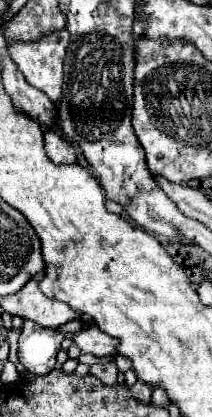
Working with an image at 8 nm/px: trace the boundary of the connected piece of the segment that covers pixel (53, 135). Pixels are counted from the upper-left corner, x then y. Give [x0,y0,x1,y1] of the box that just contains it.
[44,129,78,165]

